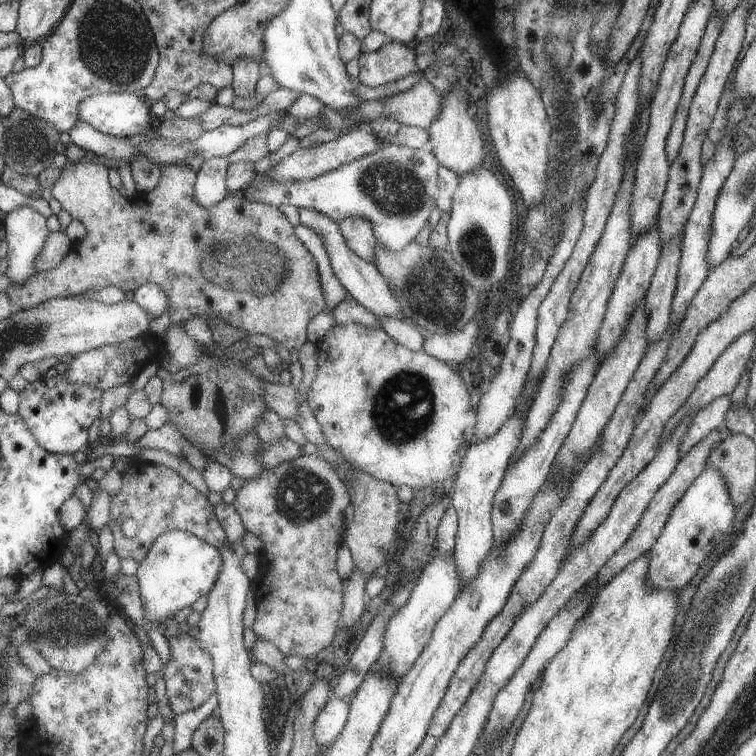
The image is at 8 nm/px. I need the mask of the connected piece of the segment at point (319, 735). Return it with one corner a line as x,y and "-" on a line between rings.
332,697
314,720
314,736
318,746
330,745
344,730
349,717
350,701

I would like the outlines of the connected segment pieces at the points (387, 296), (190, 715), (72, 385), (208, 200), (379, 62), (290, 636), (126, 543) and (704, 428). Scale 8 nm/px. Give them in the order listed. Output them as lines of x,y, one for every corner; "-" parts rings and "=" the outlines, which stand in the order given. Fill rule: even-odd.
302,207
298,208
298,211
300,224
303,224
306,228
315,230
316,234
320,236
321,243
328,253
332,268
342,286
347,290
349,297
360,302
364,308
368,308
370,312
373,312
377,316
382,316
382,318
398,317
398,320
406,321
406,316
402,312
400,299
396,298
395,292
391,289
391,285
387,282
387,279
378,272
374,263
366,262
351,247
347,246
347,239
344,238
339,223
332,218
328,218
326,214
320,214
314,208
=
215,692
198,708
175,716
173,754
178,754
178,752
182,752
182,750
190,748
194,731
198,728
198,726
200,726
201,722
204,722
204,720
210,716
210,714
216,712
218,705
219,700
=
63,375
28,383
21,391
20,414
27,419
30,430
36,434
40,444
54,454
76,454
90,447
90,430
103,413
105,391
90,384
70,382
=
226,156
205,160
194,185
195,198
201,206
214,206
227,197
226,177
230,162
=
390,41
384,44
380,50
374,52
361,52
358,56
360,64
359,82
368,87
384,86
386,82
397,82
416,70
416,56
404,43
=
302,454
298,456
298,458
284,460
282,464
276,464
274,468
262,470
262,474
260,474
258,478
250,478
250,480
247,480
248,483
237,492
233,502
236,510
240,513
244,528
246,528
248,532
256,534
256,536
262,540
262,554
264,554
264,558
270,562
268,566
266,566
266,564
260,564
260,568
262,568
260,574
262,575
258,576
257,586
254,589
257,615
251,628
256,633
258,639
272,642
282,654
288,656
297,654
304,659
307,657
314,658
318,652
324,650
326,646
330,646
330,642
332,642
332,638
334,638
334,634
336,634
336,622
338,622
340,610
342,610
342,584
340,584
340,576
338,576
338,572
336,572
336,550
338,550
338,544
340,544
342,534
344,534
344,508
350,504
350,500
348,500
347,484
335,470
335,467
330,466
330,464
330,462
326,462
324,457
320,458
320,454
=
135,460
130,470
122,474
122,482
119,494
112,496
108,519
108,526
114,536
113,552
118,558
132,558
141,563
155,544
156,538
172,530
188,531
217,548
226,545
226,531
214,514
214,506
176,470
=
724,394
708,402
702,410
699,410
694,416
691,428
688,429
687,437
684,438
681,445
681,456
688,454
688,450
692,450
702,438
706,438
712,430
722,428
726,412
732,406
732,398
730,394

